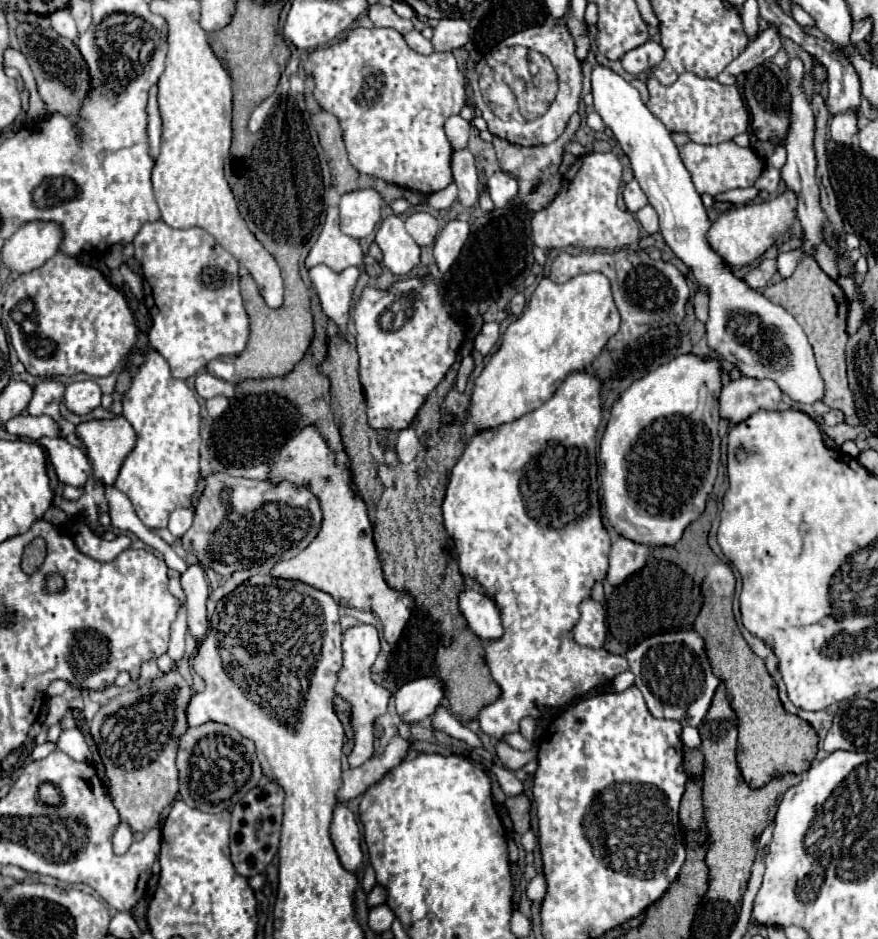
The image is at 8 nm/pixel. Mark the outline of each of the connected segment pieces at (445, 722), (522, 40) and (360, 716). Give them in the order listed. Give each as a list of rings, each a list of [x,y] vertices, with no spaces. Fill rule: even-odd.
[[[441,703],[433,715],[433,723],[431,723],[431,729],[433,731],[443,731],[447,735],[451,735],[453,739],[459,739],[459,741],[465,741],[467,745],[471,747],[481,747],[481,739],[469,731],[465,725],[461,725],[453,713],[447,711],[447,707]]]
[[[545,23],[545,25],[537,25],[537,27],[529,27],[509,39],[505,39],[501,45],[523,45],[523,47],[529,47],[541,55],[547,55],[551,65],[555,67],[555,73],[559,77],[559,91],[557,91],[557,97],[555,101],[551,103],[551,107],[547,109],[545,115],[537,117],[535,121],[525,121],[525,123],[517,123],[517,121],[503,121],[499,119],[485,103],[483,103],[483,97],[479,91],[475,91],[475,107],[481,111],[483,119],[487,121],[489,125],[489,131],[491,135],[495,137],[501,137],[501,139],[507,139],[509,143],[515,143],[515,145],[543,145],[543,143],[553,143],[567,127],[567,121],[569,117],[577,111],[579,107],[579,101],[581,101],[581,89],[583,89],[583,71],[581,71],[581,63],[577,61],[575,57],[575,43],[573,43],[573,37],[567,29],[567,25],[563,27],[555,27],[553,23]]]
[[[359,623],[359,625],[343,631],[343,645],[341,647],[343,647],[343,667],[339,671],[339,681],[335,685],[335,693],[351,705],[351,727],[353,727],[355,747],[349,755],[349,767],[359,767],[375,753],[375,749],[373,749],[373,741],[375,741],[373,739],[373,725],[387,711],[387,705],[389,705],[393,691],[377,685],[371,679],[371,667],[375,663],[377,653],[381,651],[379,635],[377,635],[377,629],[373,625]]]

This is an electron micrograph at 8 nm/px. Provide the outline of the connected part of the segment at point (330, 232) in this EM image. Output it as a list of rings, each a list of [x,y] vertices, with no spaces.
[[[337,207],[327,209],[323,231],[305,259],[307,269],[319,263],[327,265],[335,273],[341,273],[343,269],[351,265],[359,267],[363,263],[363,251],[361,251],[359,241],[351,239],[349,235],[343,235],[343,231],[339,229],[339,209]]]

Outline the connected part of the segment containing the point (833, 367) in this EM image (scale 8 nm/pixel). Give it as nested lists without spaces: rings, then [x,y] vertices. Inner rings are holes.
[[[803,255],[797,263],[795,273],[791,279],[785,279],[781,283],[775,283],[773,287],[765,287],[763,295],[775,303],[787,309],[797,323],[803,327],[809,343],[815,351],[815,361],[821,373],[821,379],[825,383],[825,395],[823,403],[831,409],[839,409],[845,413],[845,423],[851,427],[859,425],[859,419],[855,415],[851,393],[847,391],[847,373],[845,373],[845,343],[847,343],[847,311],[849,301],[843,293],[843,289],[833,281],[811,255]]]

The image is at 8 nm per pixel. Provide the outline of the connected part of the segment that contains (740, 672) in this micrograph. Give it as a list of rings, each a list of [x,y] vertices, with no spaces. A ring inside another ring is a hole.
[[[709,593],[709,599],[703,601],[703,609],[699,613],[699,619],[695,619],[695,625],[693,629],[703,637],[705,641],[705,651],[707,651],[707,657],[709,657],[709,663],[711,663],[711,669],[713,673],[725,683],[727,687],[727,697],[733,699],[733,711],[737,713],[737,721],[739,721],[739,743],[737,743],[737,765],[741,769],[741,775],[745,779],[745,783],[751,787],[751,789],[759,789],[763,785],[767,785],[775,775],[785,775],[785,773],[803,773],[809,769],[811,761],[815,759],[817,755],[817,733],[815,729],[795,717],[795,715],[789,715],[779,697],[777,697],[777,689],[773,687],[773,677],[767,673],[765,665],[763,665],[763,659],[759,659],[751,649],[749,645],[745,643],[737,623],[735,623],[735,617],[733,617],[733,609],[731,609],[731,599],[729,597],[713,597]]]

